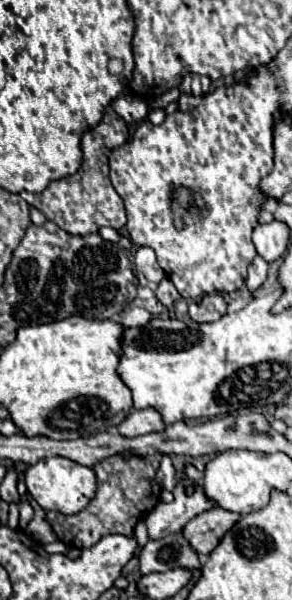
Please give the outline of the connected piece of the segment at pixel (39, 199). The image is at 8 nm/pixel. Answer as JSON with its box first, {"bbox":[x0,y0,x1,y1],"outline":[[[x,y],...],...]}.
{"bbox":[34,107,128,235],"outline":[[[108,107],[100,123],[84,131],[80,139],[82,165],[74,175],[52,181],[42,193],[34,195],[34,207],[38,207],[46,219],[54,221],[60,229],[72,235],[96,233],[98,227],[112,227],[120,231],[126,225],[126,211],[120,195],[114,191],[108,177],[108,155],[128,139],[126,123]]]}

